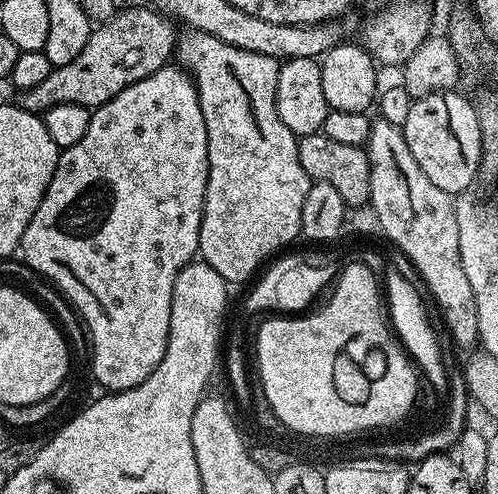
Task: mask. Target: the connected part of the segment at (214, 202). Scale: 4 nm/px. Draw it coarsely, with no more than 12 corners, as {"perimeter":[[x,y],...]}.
{"perimeter":[[199,30],[208,184],[198,254],[227,284],[301,235],[312,180],[279,59]]}

